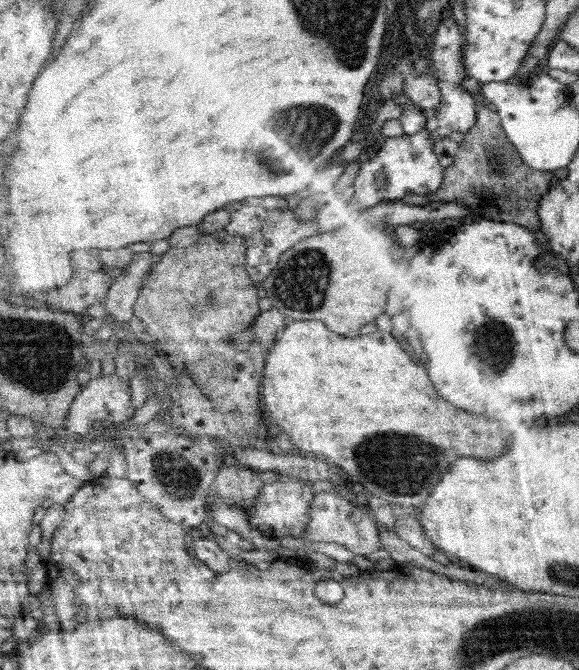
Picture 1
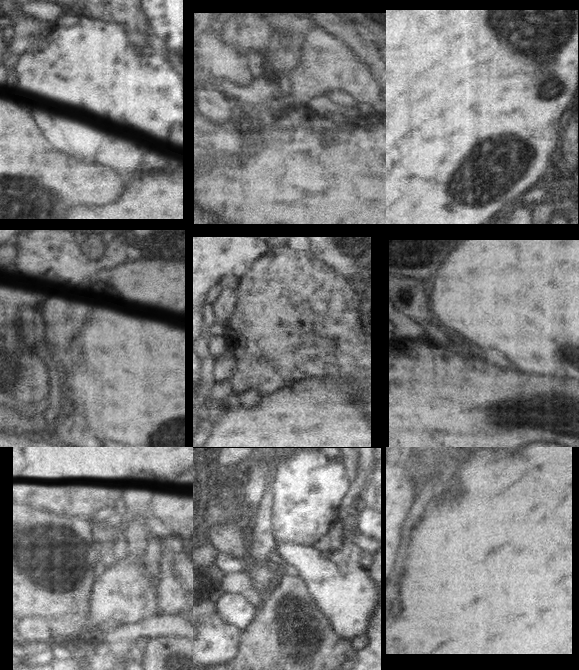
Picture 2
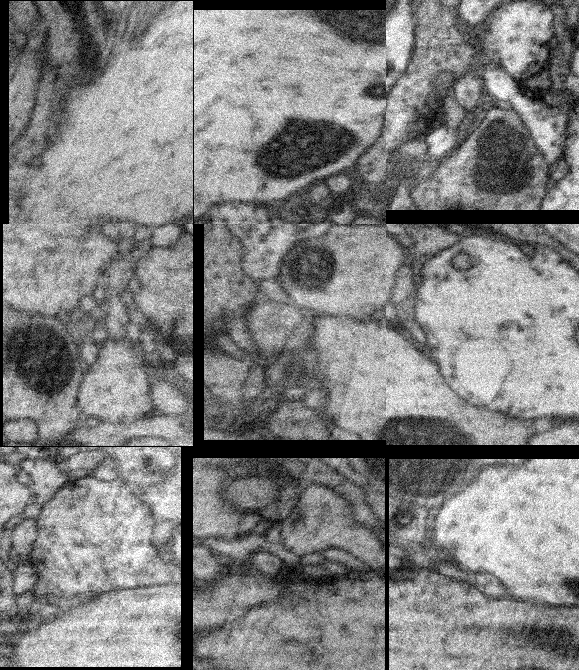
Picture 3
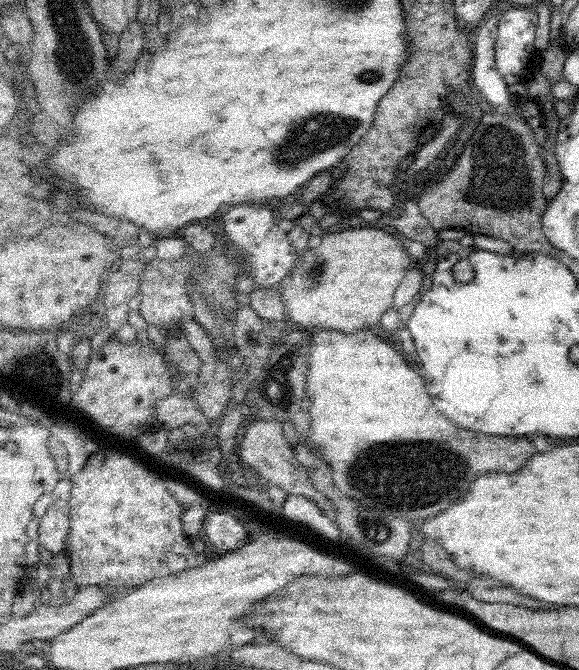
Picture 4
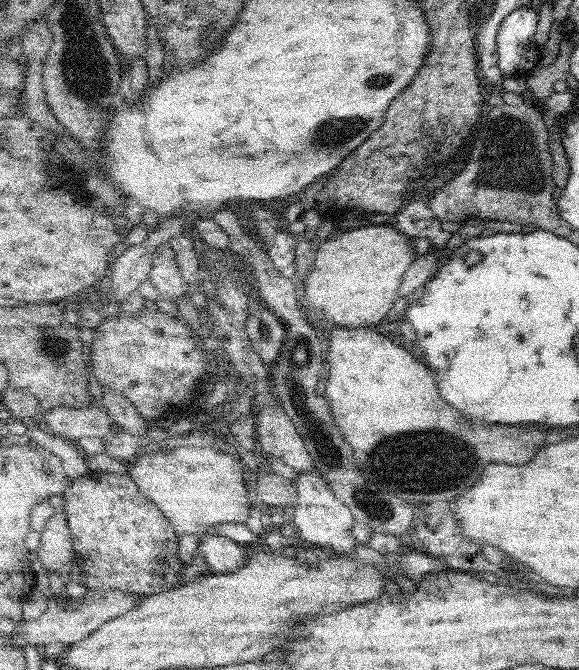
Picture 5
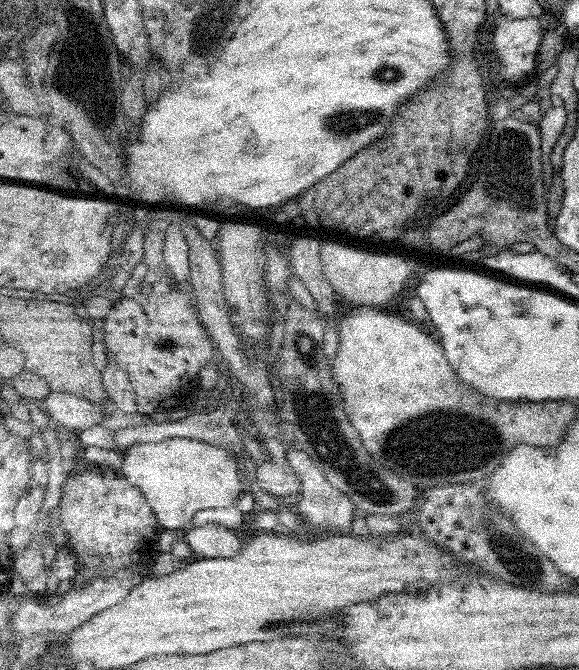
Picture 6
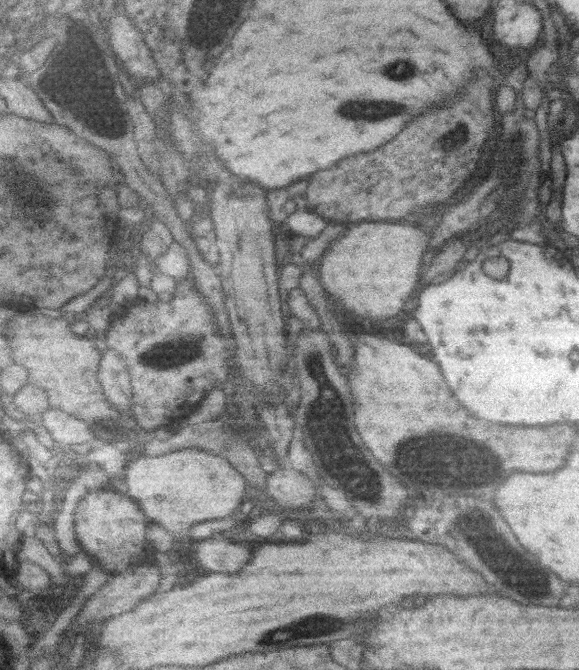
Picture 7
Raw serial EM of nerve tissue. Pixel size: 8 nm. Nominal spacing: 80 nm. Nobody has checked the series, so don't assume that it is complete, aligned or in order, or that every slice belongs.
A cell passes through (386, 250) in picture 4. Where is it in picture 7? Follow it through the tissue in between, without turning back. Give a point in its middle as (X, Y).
(373, 268)

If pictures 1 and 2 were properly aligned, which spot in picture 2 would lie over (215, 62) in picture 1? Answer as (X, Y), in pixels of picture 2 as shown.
(410, 91)

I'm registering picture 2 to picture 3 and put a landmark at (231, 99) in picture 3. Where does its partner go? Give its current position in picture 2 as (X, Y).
(429, 127)

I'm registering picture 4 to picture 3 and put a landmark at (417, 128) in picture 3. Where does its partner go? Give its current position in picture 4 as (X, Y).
(407, 136)

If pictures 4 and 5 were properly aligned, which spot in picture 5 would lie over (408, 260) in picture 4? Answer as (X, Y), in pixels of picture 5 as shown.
(409, 254)

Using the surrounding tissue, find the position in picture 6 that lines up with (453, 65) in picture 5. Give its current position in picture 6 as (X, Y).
(454, 69)

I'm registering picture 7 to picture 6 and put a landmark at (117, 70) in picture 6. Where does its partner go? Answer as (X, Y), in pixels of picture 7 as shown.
(113, 68)

